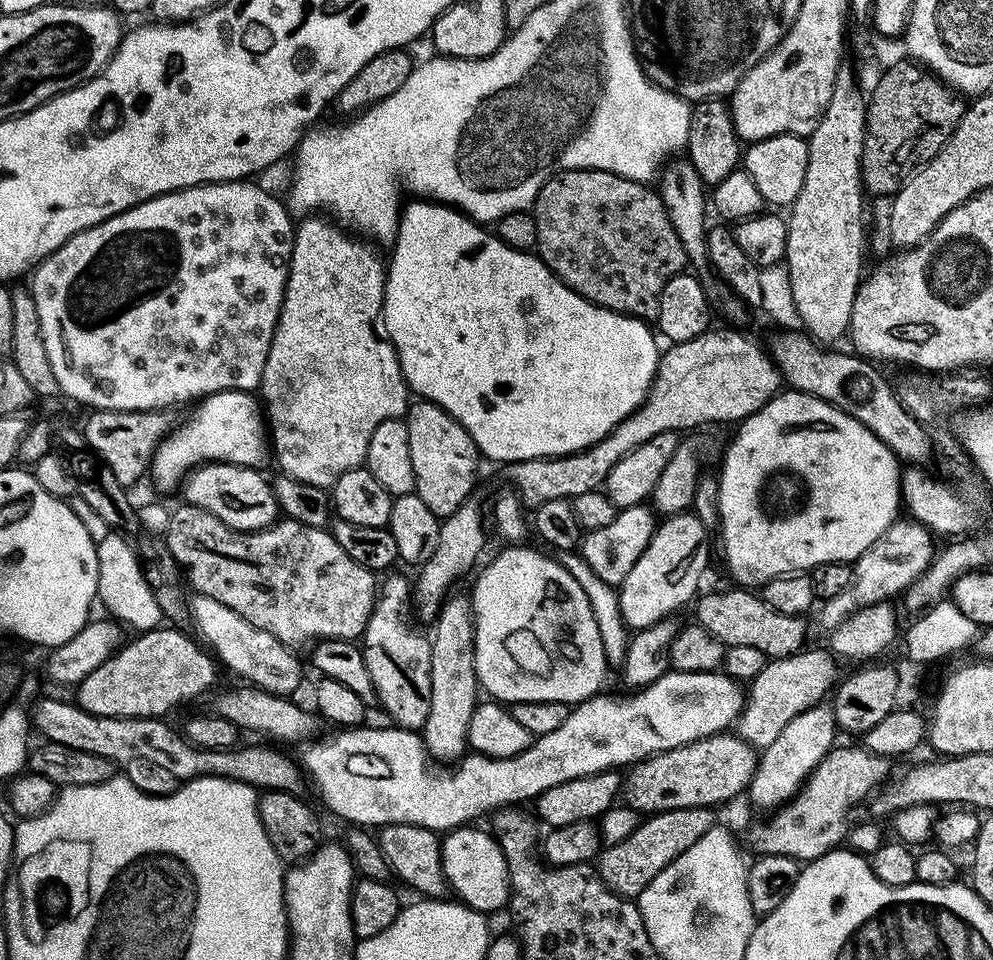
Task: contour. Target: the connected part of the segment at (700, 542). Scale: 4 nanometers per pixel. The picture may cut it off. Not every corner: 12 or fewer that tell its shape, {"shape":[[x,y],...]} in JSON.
{"shape":[[691,511],[657,523],[618,585],[632,630],[693,603],[709,532]]}

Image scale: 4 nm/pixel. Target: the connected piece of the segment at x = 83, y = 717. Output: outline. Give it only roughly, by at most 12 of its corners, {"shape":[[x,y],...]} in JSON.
{"shape":[[40,700],[50,744],[117,766],[145,760],[177,781],[221,776],[303,793],[288,756],[252,744],[206,750],[164,718],[102,718]]}

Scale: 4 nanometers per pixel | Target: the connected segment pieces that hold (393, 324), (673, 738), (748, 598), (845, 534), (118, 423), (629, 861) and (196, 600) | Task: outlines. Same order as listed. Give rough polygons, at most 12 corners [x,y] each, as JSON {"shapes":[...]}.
{"shapes":[[[459,208],[398,219],[382,328],[503,462],[594,446],[661,349]],[[723,670],[597,694],[522,754],[443,772],[416,730],[305,743],[352,826],[437,834],[737,723]],[[740,586],[706,593],[695,623],[774,660],[805,647],[804,616]],[[784,390],[718,470],[756,590],[854,562],[902,512],[898,457]],[[96,410],[87,447],[125,486],[145,479],[173,413]],[[712,808],[649,815],[599,853],[600,877],[638,898],[717,827]],[[195,593],[189,617],[247,683],[293,695],[295,651],[217,599]]]}

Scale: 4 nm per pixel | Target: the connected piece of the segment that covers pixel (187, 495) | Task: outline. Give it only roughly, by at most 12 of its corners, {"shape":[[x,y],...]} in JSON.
{"shape":[[201,464],[183,499],[239,532],[276,523],[269,477]]}

